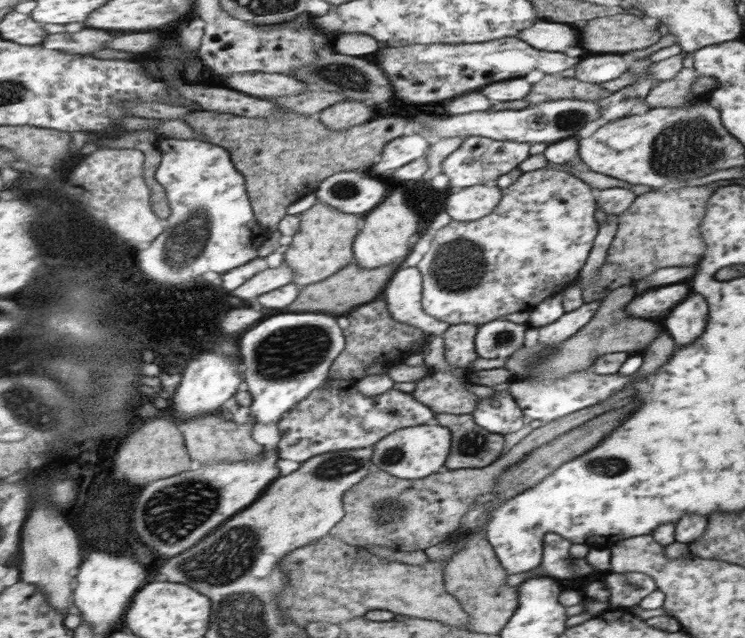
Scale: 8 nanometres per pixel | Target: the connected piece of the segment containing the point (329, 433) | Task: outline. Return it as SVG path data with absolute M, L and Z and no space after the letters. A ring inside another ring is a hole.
M329 379L321 390L309 392L303 400L277 422L279 440L275 444L281 460L303 462L313 454L337 449L372 447L377 440L399 428L433 421L434 414L411 394L395 389L378 395L363 395L356 390L355 379ZM311 446L311 452L309 452Z

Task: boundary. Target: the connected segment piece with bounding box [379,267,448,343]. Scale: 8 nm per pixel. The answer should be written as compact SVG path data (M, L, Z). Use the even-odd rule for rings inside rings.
M414 267L397 270L387 281L379 298L387 305L393 320L421 330L424 342L439 336L448 327L447 322L426 314L421 304L422 280Z

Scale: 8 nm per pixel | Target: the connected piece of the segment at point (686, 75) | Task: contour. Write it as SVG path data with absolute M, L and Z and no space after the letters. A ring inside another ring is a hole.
M681 67L672 79L659 81L653 86L653 94L645 95L647 108L689 108L689 98L695 96L691 92L691 84L697 78L697 70Z

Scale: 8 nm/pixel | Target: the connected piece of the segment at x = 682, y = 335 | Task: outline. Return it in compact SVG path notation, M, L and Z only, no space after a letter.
M689 296L669 320L663 322L665 330L671 334L675 344L687 346L691 340L697 340L707 324L707 306L701 296Z

